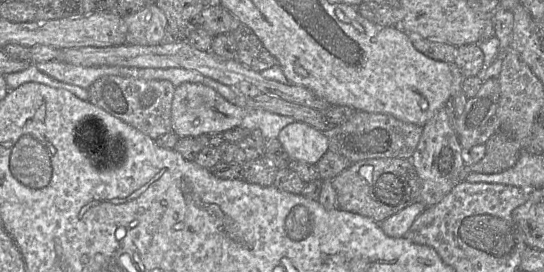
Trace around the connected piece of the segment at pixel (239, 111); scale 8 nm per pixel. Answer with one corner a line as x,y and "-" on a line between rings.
184,82
175,87
172,107
172,131
183,137
198,137
206,133
223,133
241,125
245,109
229,102
213,88
201,83

